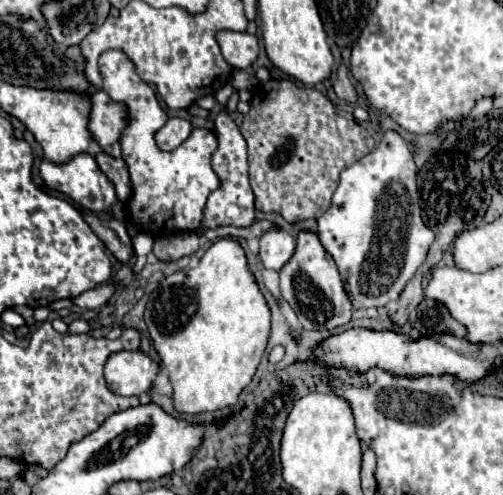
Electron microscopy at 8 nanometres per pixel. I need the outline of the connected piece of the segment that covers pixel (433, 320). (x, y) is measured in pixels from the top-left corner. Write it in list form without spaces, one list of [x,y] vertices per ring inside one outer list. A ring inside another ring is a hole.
[[[424,297],[424,301],[416,307],[416,321],[414,321],[414,339],[422,335],[434,335],[434,333],[452,333],[456,337],[466,335],[466,327],[452,319],[450,311],[442,305],[436,303],[434,299]]]

